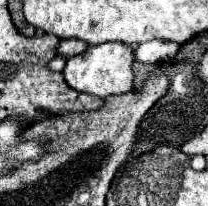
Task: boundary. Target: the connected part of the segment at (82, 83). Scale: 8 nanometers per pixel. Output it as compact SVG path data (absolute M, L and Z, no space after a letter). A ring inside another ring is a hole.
M104 42L98 46L90 46L84 54L68 58L64 78L68 85L78 92L94 94L100 98L110 94L122 94L132 90L132 60L134 52L130 46L118 42Z

